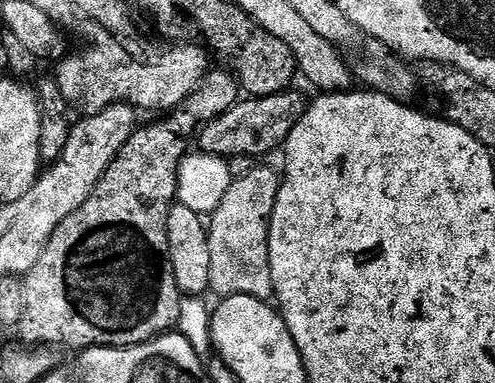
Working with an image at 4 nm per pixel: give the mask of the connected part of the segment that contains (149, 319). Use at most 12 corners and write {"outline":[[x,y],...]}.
{"outline":[[221,67],[136,128],[22,278],[20,342],[82,351],[178,326],[167,219]]}

